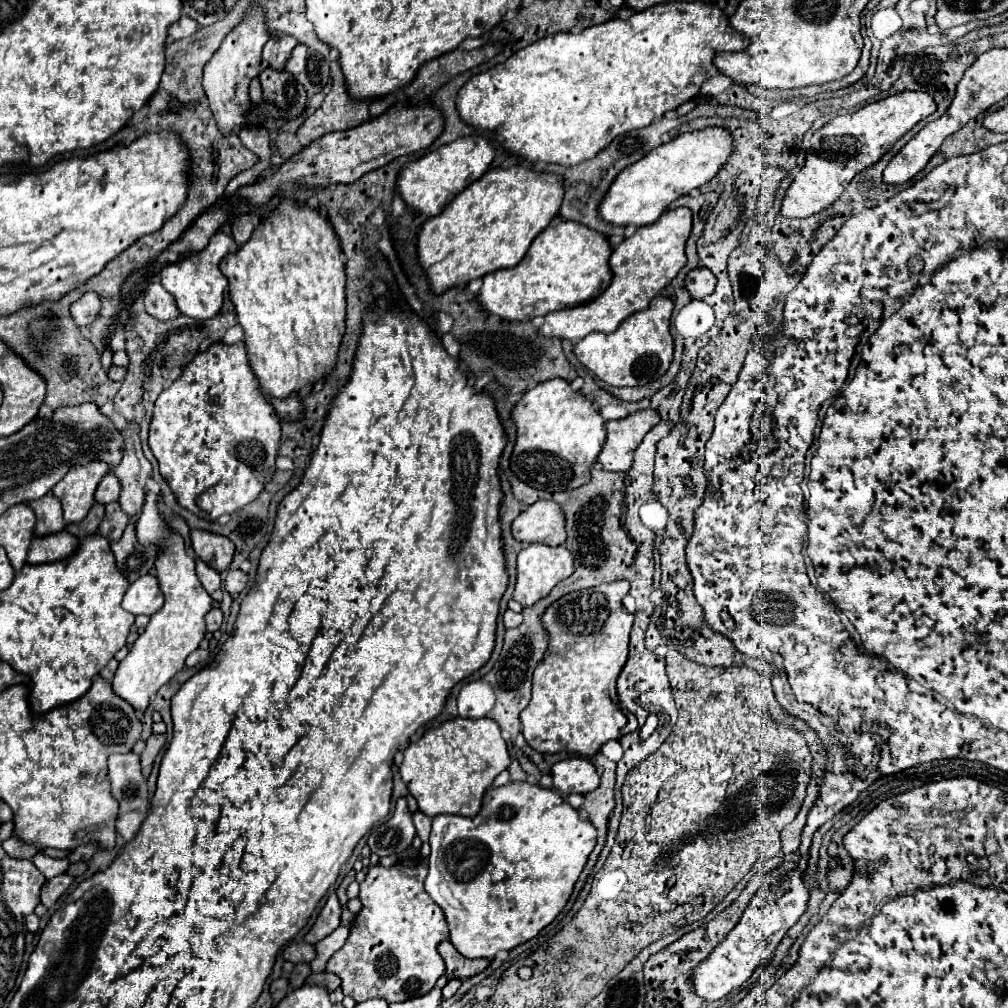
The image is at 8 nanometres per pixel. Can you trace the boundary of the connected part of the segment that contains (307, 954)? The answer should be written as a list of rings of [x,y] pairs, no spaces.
[[[300,942],[300,944],[288,944],[284,948],[282,956],[284,956],[284,960],[288,960],[292,964],[300,964],[300,962],[312,962],[316,958],[316,952],[314,952],[314,946]]]

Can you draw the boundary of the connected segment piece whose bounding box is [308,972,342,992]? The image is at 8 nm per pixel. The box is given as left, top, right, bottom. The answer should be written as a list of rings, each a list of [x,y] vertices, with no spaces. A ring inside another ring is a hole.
[[[320,972],[320,974],[312,974],[310,978],[308,978],[308,984],[322,984],[322,986],[326,986],[328,988],[328,992],[332,992],[332,990],[336,990],[338,986],[340,986],[340,978],[336,978],[334,974],[330,974],[330,972]]]

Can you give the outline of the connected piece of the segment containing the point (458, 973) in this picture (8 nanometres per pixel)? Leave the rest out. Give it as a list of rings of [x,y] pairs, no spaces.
[[[442,940],[438,944],[438,952],[446,962],[446,976],[448,978],[470,978],[474,974],[480,974],[490,962],[486,958],[478,958],[478,960],[470,960],[464,958],[460,952],[456,952],[456,948],[452,946],[450,940]]]

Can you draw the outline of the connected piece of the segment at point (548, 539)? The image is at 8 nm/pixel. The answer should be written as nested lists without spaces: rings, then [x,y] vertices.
[[[538,500],[512,522],[512,536],[520,542],[562,546],[568,536],[562,508],[552,500]]]

